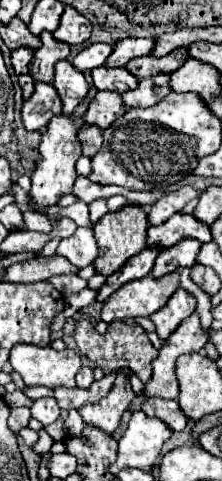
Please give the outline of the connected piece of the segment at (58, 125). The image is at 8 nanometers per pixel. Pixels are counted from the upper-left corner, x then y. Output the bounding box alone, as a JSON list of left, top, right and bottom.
[30,116,82,208]

